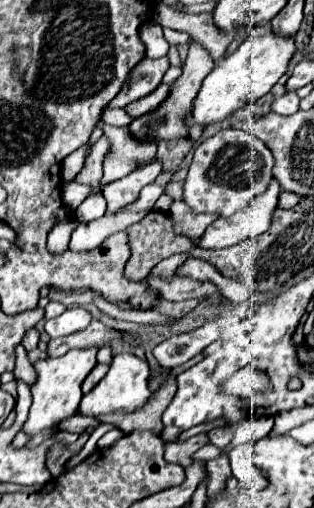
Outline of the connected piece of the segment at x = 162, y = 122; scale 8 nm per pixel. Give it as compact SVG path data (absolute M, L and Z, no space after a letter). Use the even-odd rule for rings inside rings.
M191 39L191 45L189 45L189 55L187 55L187 61L183 63L183 75L177 79L177 83L171 87L171 95L167 97L167 101L157 109L157 111L151 111L143 117L137 117L133 119L133 123L129 125L131 133L139 139L139 141L163 141L163 139L177 139L177 137L185 137L187 135L187 123L185 119L191 115L191 109L193 109L193 99L197 97L199 89L201 89L201 83L203 79L211 73L213 69L213 59L211 55L207 53L207 49L203 49L195 39Z

